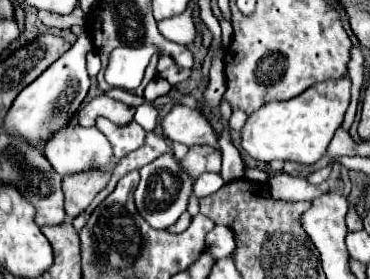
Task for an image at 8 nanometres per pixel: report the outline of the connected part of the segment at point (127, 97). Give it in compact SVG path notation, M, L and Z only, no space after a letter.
M113 88L106 92L105 94L117 101L121 101L132 107L138 107L140 104L142 104L142 99L139 98L139 96L136 96L130 92L127 92L119 88Z

